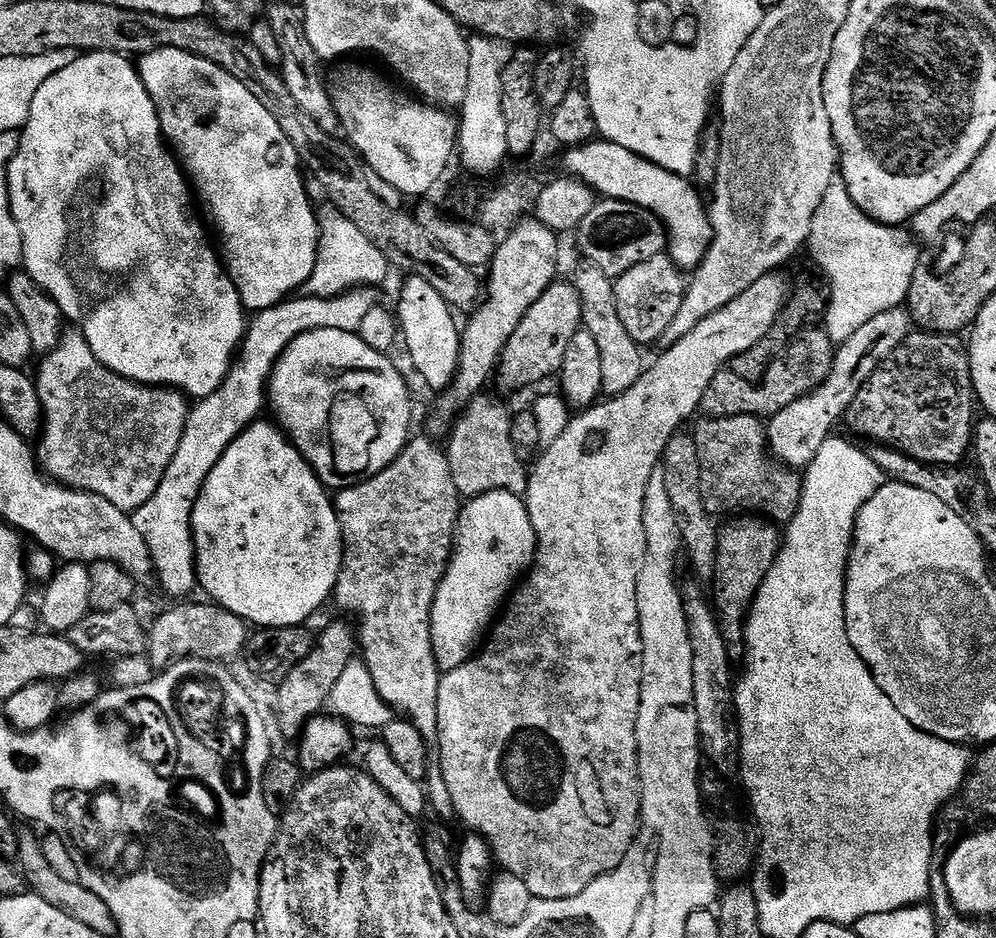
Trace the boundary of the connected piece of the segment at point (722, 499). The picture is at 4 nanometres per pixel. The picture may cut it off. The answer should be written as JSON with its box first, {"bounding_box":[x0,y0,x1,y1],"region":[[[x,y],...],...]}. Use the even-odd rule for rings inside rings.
{"bounding_box":[694,415,804,526],"region":[[[752,415],[704,418],[694,431],[698,462],[702,462],[702,500],[710,516],[759,514],[769,522],[787,526],[798,514],[804,493],[802,476],[799,471],[774,462],[768,451],[765,421]]]}

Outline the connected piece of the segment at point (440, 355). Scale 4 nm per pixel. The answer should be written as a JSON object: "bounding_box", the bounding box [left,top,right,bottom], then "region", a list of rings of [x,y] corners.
{"bounding_box":[398,276,461,394],"region":[[[408,276],[400,288],[400,312],[398,308],[398,332],[402,344],[408,347],[408,356],[416,372],[439,394],[452,385],[458,370],[460,357],[461,325],[456,325],[454,310],[426,281],[417,276]]]}

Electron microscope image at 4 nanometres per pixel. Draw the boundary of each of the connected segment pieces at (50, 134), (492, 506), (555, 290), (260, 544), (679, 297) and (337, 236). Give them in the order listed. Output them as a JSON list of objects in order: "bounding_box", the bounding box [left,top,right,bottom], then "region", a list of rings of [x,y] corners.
[{"bounding_box":[6,52,246,402],"region":[[[109,52],[77,55],[76,60],[66,66],[66,70],[58,70],[54,78],[46,78],[46,82],[42,82],[38,94],[34,94],[30,118],[18,139],[17,156],[7,161],[6,167],[12,213],[24,247],[23,271],[60,307],[65,321],[72,323],[73,320],[76,323],[73,325],[78,326],[90,350],[94,350],[94,358],[98,358],[98,362],[102,362],[102,366],[114,374],[133,380],[135,384],[146,384],[149,388],[175,388],[196,402],[214,394],[214,390],[218,390],[227,378],[234,357],[244,341],[246,309],[234,282],[228,276],[228,269],[224,267],[214,244],[212,249],[200,225],[200,216],[192,205],[193,189],[177,157],[170,151],[164,133],[160,131],[160,115],[142,82],[137,65],[129,57]]]},{"bounding_box":[432,491,535,673],"region":[[[504,491],[484,493],[469,499],[463,505],[460,522],[456,527],[456,542],[452,545],[452,557],[448,559],[448,569],[444,571],[444,577],[438,586],[432,607],[434,658],[438,662],[441,673],[462,666],[467,660],[477,655],[498,613],[505,607],[518,581],[531,569],[535,558],[534,526],[530,522],[527,503],[519,495]]]},{"bounding_box":[498,282,584,388],"region":[[[554,282],[530,306],[530,310],[518,322],[518,330],[510,334],[498,365],[498,380],[504,388],[528,388],[531,384],[540,384],[547,376],[555,377],[562,370],[562,361],[566,359],[566,349],[574,334],[581,331],[584,315],[582,302],[575,283],[560,284]]]},{"bounding_box":[192,418,344,629],"region":[[[264,418],[257,420],[242,434],[238,434],[238,438],[234,438],[234,442],[230,442],[230,446],[224,451],[222,458],[218,458],[218,466],[214,466],[214,470],[210,470],[210,474],[202,486],[192,515],[192,541],[196,547],[196,578],[199,587],[202,592],[204,588],[205,594],[208,595],[205,597],[211,603],[238,614],[250,626],[255,626],[257,629],[304,626],[319,607],[333,599],[338,574],[342,570],[344,535],[329,489],[325,488],[324,483],[316,477],[314,469],[306,462],[306,458],[302,458],[302,454],[292,445],[291,440],[284,435],[283,431],[275,423],[267,424],[266,420]]]},{"bounding_box":[614,255,686,346],"region":[[[671,255],[655,256],[647,262],[638,262],[638,266],[615,277],[614,283],[618,318],[622,318],[622,326],[626,326],[630,338],[634,338],[634,342],[641,346],[659,341],[670,322],[674,322],[678,310],[682,310],[686,287],[686,276],[682,269],[672,261]]]},{"bounding_box":[302,210,390,300],"region":[[[324,210],[319,213],[320,241],[318,242],[318,254],[316,265],[310,274],[310,278],[302,289],[305,296],[317,296],[329,300],[331,296],[340,296],[346,291],[354,288],[371,288],[380,286],[380,283],[390,273],[390,265],[386,254],[350,222],[340,212],[335,210]]]}]

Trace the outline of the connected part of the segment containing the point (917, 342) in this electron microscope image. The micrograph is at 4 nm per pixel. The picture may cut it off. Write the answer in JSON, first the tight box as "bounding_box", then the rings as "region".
{"bounding_box":[846,331,978,466],"region":[[[913,331],[858,390],[846,424],[873,445],[893,448],[923,464],[960,466],[974,448],[978,401],[968,345],[956,334]]]}

